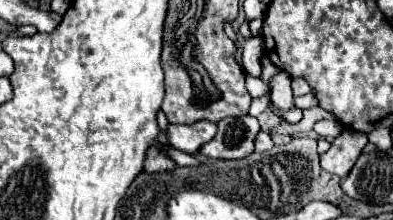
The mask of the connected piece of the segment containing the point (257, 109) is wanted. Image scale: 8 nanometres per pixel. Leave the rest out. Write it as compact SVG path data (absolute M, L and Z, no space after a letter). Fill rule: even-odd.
M271 91L268 95L263 95L263 97L257 97L253 103L251 103L251 109L249 109L249 113L251 115L259 115L261 111L265 111L267 107L269 107L269 103L271 103Z

